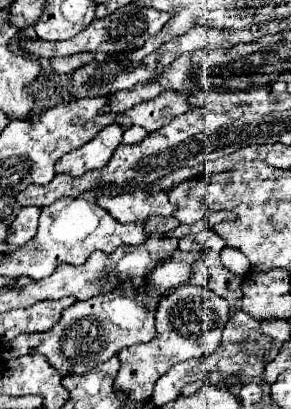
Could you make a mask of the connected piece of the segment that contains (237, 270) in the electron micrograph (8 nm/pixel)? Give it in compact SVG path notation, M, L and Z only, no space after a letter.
M225 247L225 249L221 251L221 263L223 263L227 269L231 269L235 275L239 275L239 277L245 277L245 275L251 271L249 259L247 259L241 251L235 251L233 247Z

